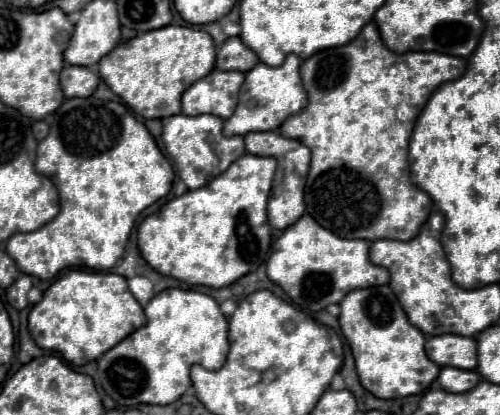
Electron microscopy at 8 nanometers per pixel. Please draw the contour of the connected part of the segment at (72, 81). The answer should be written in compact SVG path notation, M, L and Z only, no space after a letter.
M65 65L59 81L65 97L89 97L97 87L99 77L89 67Z

